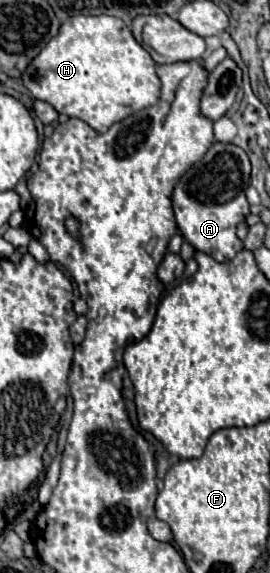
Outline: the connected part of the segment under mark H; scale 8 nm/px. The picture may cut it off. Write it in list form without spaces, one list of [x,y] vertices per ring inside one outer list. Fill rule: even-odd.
[[[73,16],[61,24],[61,32],[41,50],[33,64],[25,70],[23,86],[43,102],[49,102],[59,114],[81,118],[97,132],[107,132],[115,122],[153,106],[159,100],[161,80],[149,52],[137,44],[129,26],[115,16]]]

